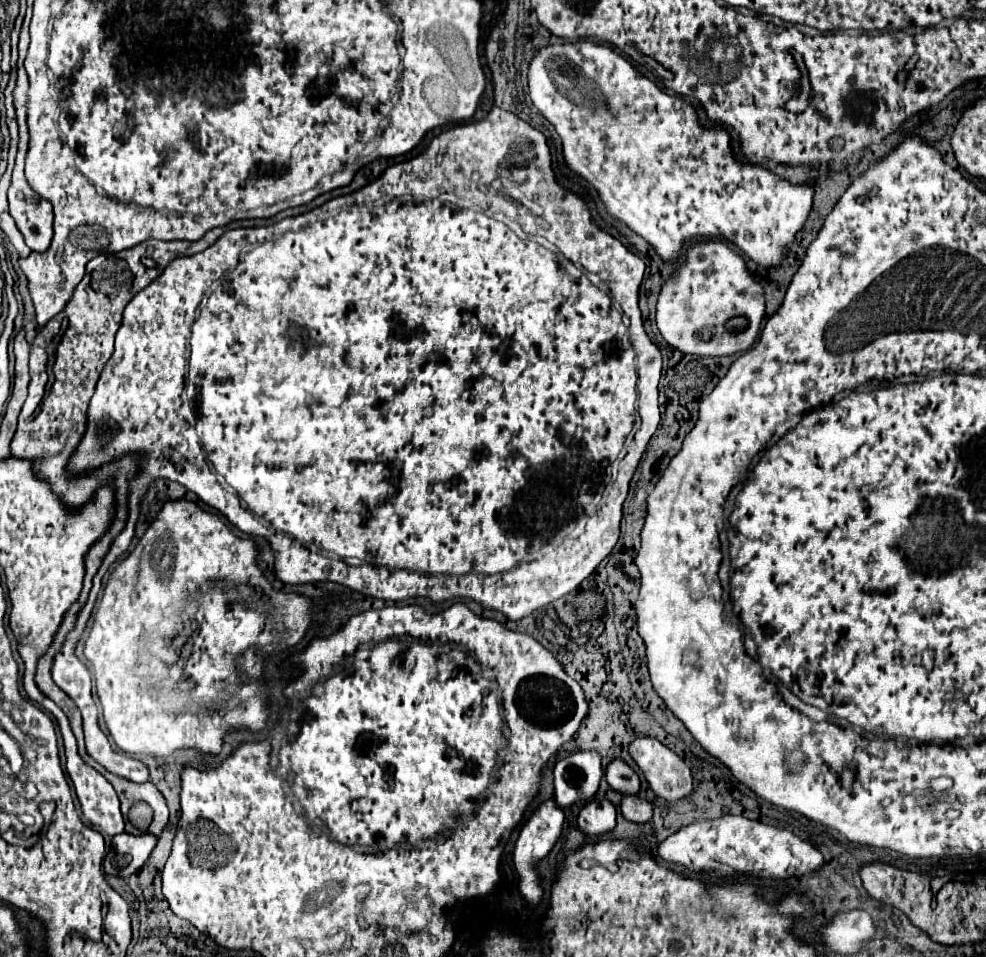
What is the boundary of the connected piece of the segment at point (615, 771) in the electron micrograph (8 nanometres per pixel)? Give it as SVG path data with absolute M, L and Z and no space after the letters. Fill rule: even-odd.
M621 757L613 759L609 765L607 765L607 781L611 785L611 789L619 791L621 795L627 795L627 793L639 793L639 775L633 767L629 767Z

